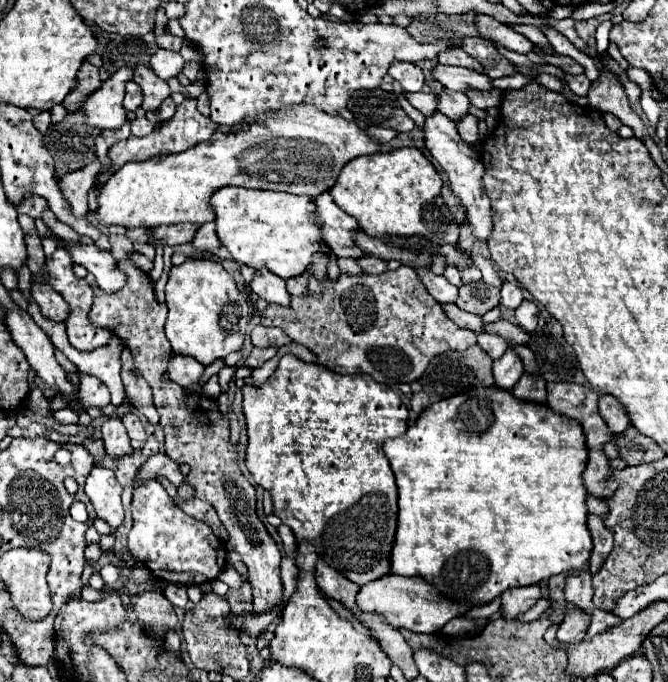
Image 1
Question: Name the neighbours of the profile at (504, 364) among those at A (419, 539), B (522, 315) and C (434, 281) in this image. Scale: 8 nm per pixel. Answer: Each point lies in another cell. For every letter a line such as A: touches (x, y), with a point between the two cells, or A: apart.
A: touches (503, 388)
B: apart
C: apart

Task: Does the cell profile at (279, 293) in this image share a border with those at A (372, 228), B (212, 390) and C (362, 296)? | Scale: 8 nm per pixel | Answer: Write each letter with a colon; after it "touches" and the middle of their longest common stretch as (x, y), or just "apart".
A: apart
B: apart
C: touches (282, 305)

